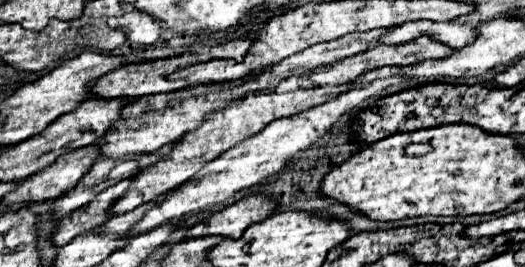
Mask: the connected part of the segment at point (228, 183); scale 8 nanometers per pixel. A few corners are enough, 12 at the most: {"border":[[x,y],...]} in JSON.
{"border":[[403,78],[271,122],[131,228],[145,234],[277,174],[337,118]]}

